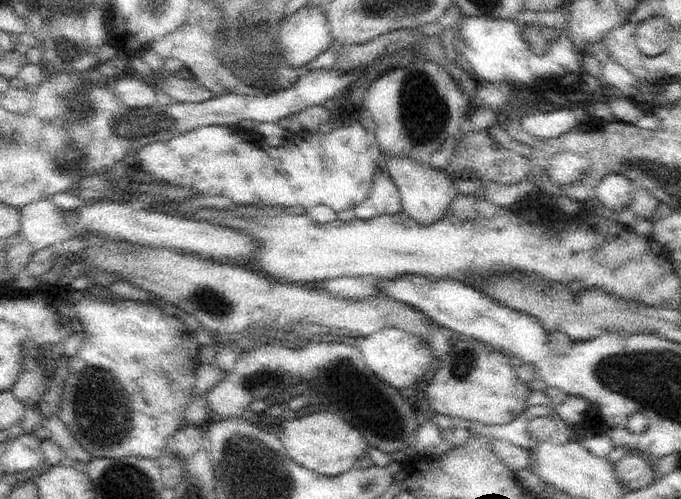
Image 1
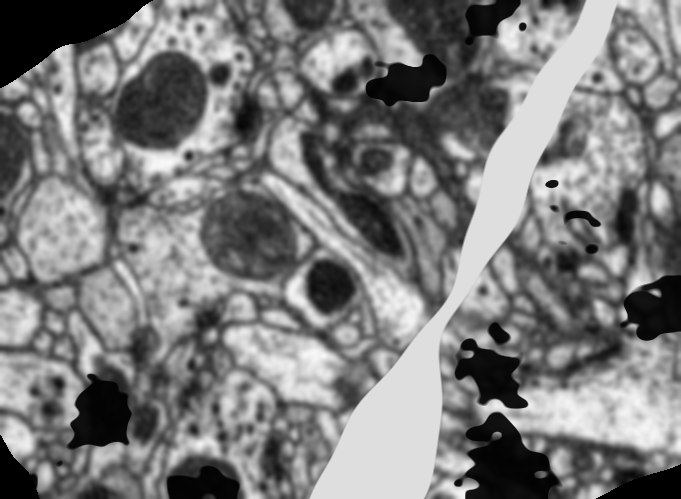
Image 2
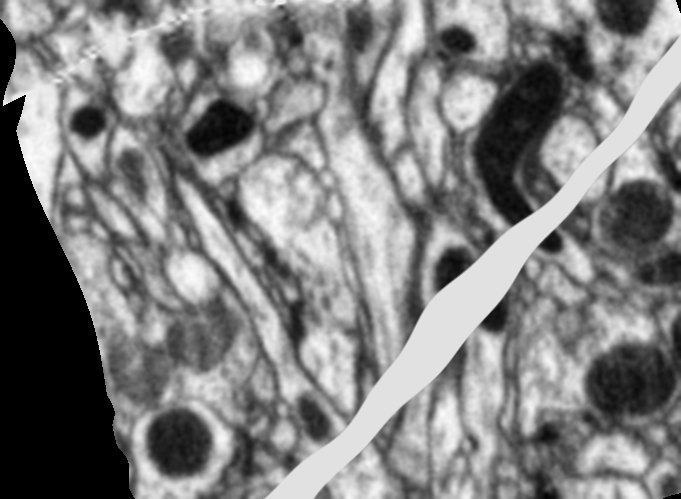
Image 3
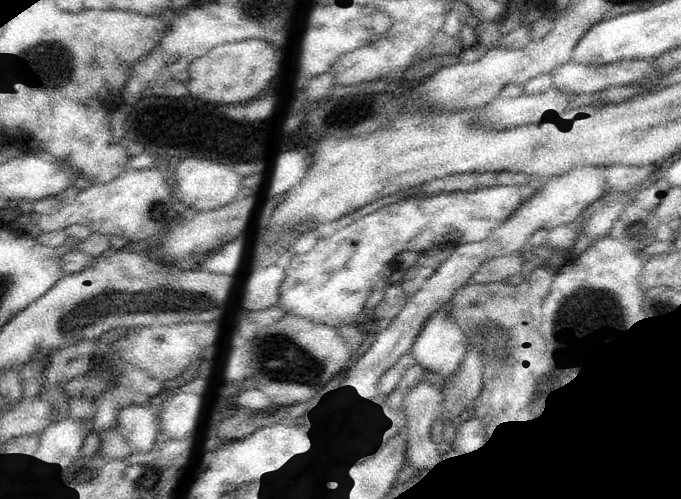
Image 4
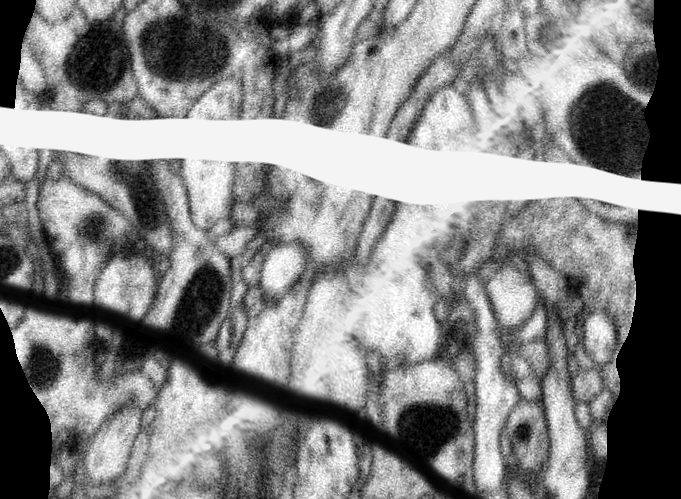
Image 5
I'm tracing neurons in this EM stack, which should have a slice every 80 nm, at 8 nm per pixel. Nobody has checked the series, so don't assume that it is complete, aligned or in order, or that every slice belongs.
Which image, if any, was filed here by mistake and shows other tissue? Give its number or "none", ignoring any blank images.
2

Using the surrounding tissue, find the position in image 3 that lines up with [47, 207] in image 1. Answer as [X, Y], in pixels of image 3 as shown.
[446, 489]

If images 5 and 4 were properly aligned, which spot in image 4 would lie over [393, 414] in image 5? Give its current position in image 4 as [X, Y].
[267, 330]

